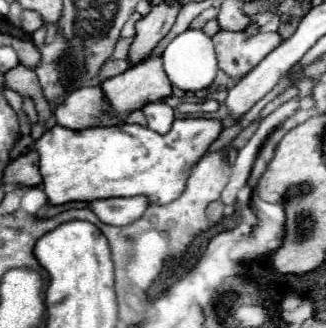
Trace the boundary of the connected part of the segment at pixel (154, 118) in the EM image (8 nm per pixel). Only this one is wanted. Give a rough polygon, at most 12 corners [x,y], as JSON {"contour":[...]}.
{"contour":[[147,103],[147,127],[167,133],[175,111],[167,103]]}

